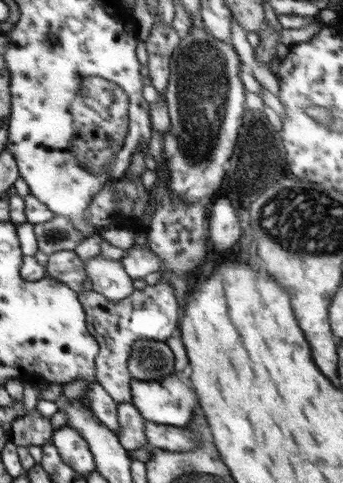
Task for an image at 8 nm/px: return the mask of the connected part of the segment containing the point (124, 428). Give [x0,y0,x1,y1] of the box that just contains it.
[117,402,147,453]

